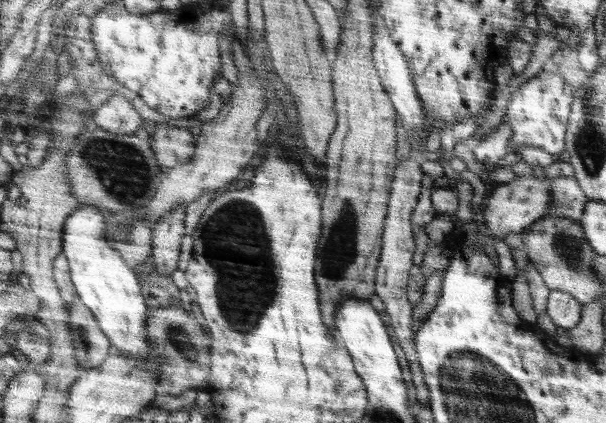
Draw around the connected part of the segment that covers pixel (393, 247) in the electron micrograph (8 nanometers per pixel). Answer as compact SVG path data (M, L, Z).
M408 157L400 161L401 167L398 168L394 176L393 191L390 193L389 216L386 219L385 243L382 244L382 256L380 266L377 270L377 293L381 298L386 313L388 313L391 326L396 334L399 344L406 354L409 368L413 376L413 384L417 390L417 400L420 405L429 406L429 392L422 378L421 365L417 359L416 344L412 338L412 314L410 314L410 304L406 300L406 284L410 280L410 268L412 268L412 254L414 254L414 238L410 230L410 218L412 210L418 202L420 196L420 180L424 172L421 165L414 157Z

